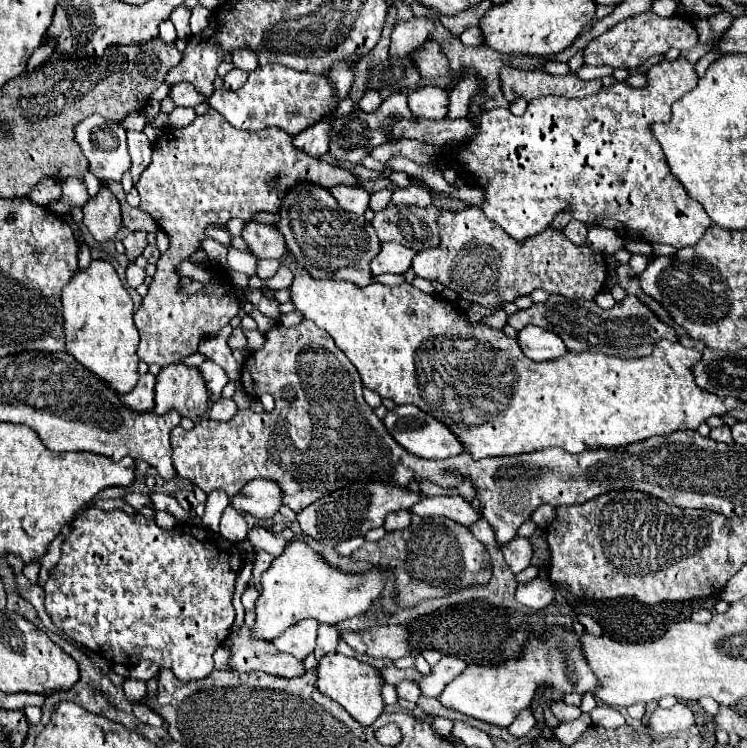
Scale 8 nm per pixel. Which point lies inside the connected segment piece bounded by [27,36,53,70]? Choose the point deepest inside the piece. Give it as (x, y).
(46, 48)

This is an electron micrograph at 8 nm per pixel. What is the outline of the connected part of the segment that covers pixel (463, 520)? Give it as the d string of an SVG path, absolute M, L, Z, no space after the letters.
M461 496L423 498L411 508L411 512L419 516L445 516L463 526L471 526L481 518L481 512L471 502L465 502L465 498Z

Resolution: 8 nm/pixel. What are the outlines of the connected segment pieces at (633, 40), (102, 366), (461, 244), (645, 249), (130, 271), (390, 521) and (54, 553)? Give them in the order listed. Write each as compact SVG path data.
M643 12L639 16L627 18L607 30L605 34L593 38L585 46L585 64L587 66L611 66L611 68L625 68L633 70L643 64L653 54L665 54L669 48L677 50L691 50L697 44L697 30L685 16L673 18L659 18L655 12Z
M91 260L91 264L85 270L77 270L69 284L63 288L61 302L67 352L119 394L133 390L139 378L139 332L133 324L133 300L123 288L115 268L107 260Z
M465 206L459 212L439 210L437 226L439 232L445 232L439 236L439 246L419 252L413 258L413 270L421 278L439 280L443 286L455 290L469 302L489 308L495 304L503 306L505 302L513 302L517 296L529 294L535 288L567 298L593 300L607 278L607 262L603 254L593 252L591 264L591 248L585 244L571 244L571 240L553 226L547 226L541 234L519 242L501 230L493 220L485 218L485 212L479 206Z
M627 240L625 248L627 248L631 254L651 256L651 244L647 244L647 242L643 242L643 240Z
M131 264L129 268L127 268L127 284L131 286L131 288L137 288L139 284L143 284L145 282L145 268L141 268L141 266L137 266L137 264Z
M397 510L395 514L387 514L385 518L385 530L391 532L391 530L403 530L407 528L411 522L411 514L407 510Z
M61 532L48 546L46 554L41 558L41 568L38 575L38 581L41 586L44 586L46 581L51 574L51 570L56 566L59 561L60 555L60 546L63 543L67 533Z

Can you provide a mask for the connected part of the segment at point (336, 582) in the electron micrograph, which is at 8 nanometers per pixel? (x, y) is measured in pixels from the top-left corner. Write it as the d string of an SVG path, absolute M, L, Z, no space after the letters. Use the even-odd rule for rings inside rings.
M293 540L261 576L263 590L255 608L257 624L253 636L261 640L277 638L289 626L305 618L315 618L317 622L325 624L339 624L347 618L365 614L371 608L373 600L379 598L385 586L385 578L387 574L383 570L367 570L361 574L343 572L331 566L305 540Z

